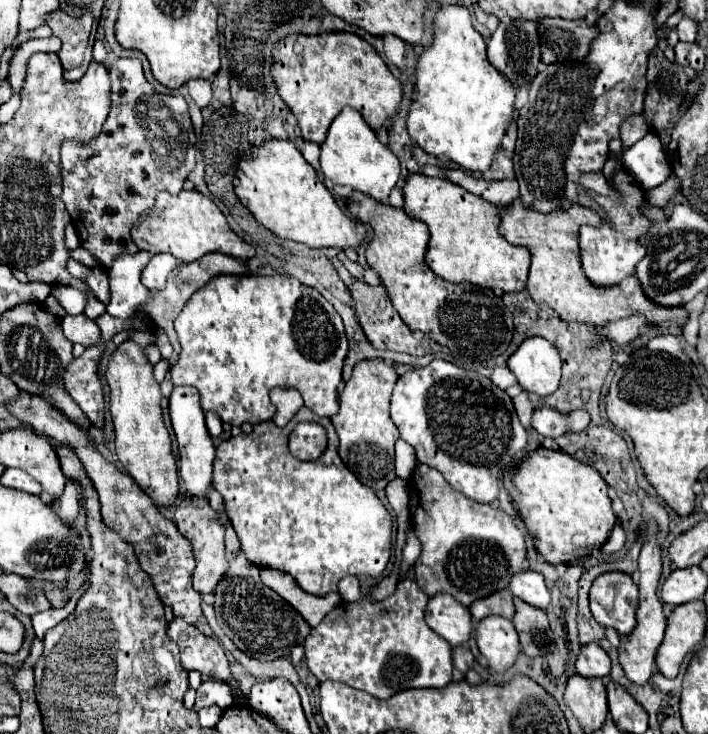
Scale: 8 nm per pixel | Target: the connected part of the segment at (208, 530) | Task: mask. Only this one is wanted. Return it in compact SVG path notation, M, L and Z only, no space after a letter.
M198 497L178 499L174 505L174 521L178 531L190 541L196 557L196 573L194 573L194 589L202 595L212 595L216 585L228 573L228 561L224 557L224 527L218 521L218 515L210 509L208 501Z

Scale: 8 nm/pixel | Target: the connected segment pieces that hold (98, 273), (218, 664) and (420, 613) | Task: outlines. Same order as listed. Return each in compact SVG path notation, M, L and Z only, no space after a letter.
M94 267L94 297L98 297L104 305L110 301L110 291L108 291L108 277L102 267Z
M174 617L168 625L170 639L180 649L180 661L186 671L200 671L204 677L232 681L226 653L216 639L204 637L194 625L186 623L182 617Z
M402 579L396 591L380 601L340 603L306 639L306 663L318 681L334 679L362 689L378 699L388 699L412 687L442 689L452 681L452 647L424 621L428 595L412 579Z

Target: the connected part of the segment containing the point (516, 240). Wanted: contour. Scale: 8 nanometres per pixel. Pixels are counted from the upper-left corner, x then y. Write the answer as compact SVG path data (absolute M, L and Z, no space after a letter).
M516 199L512 209L500 211L500 217L500 233L512 245L526 247L532 253L532 265L526 287L530 297L538 305L548 305L550 309L554 309L562 317L562 321L578 321L590 327L604 327L610 321L632 315L646 317L650 325L660 325L668 321L682 327L688 321L690 313L686 307L664 307L646 297L638 277L626 277L612 287L594 287L588 281L582 271L578 235L582 225L602 225L602 217L596 211L586 209L582 205L570 205L566 213L550 213L550 217L546 217L542 213L530 213L530 209L526 209L520 199Z

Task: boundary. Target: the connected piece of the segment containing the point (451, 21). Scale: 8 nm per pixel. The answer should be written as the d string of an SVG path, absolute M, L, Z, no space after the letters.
M448 5L442 7L434 17L434 41L420 55L416 67L416 93L414 103L408 111L408 133L430 155L444 155L458 163L466 171L488 171L496 151L500 149L502 137L506 135L510 123L514 121L514 101L516 85L510 85L486 57L486 43L482 35L472 25L472 15L466 7Z

